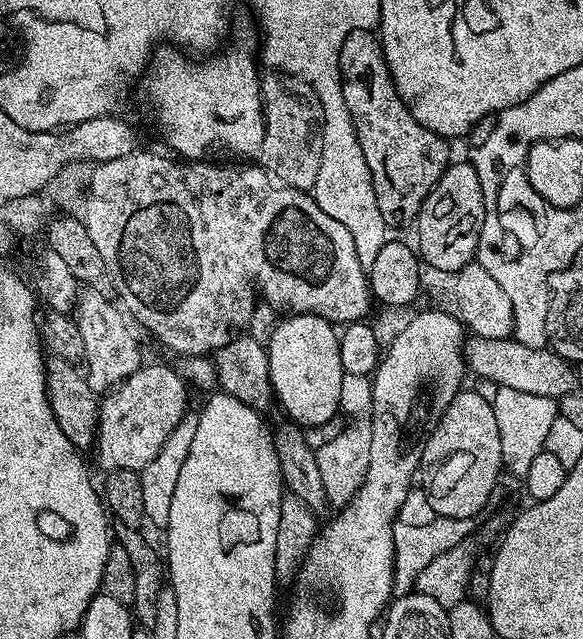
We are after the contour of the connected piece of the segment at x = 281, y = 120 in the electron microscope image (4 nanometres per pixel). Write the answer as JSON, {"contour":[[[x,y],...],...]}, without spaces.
{"contour":[[[268,71],[260,78],[260,99],[264,103],[264,134],[262,135],[262,147],[258,154],[258,164],[269,178],[275,179],[279,184],[288,185],[292,189],[311,191],[318,179],[318,167],[322,167],[322,131],[324,130],[324,112],[316,93],[304,81],[298,77],[291,77],[288,73]]]}

